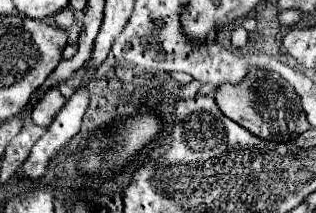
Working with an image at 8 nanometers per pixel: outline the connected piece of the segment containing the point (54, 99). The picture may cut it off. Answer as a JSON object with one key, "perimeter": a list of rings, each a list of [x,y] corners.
{"perimeter":[[[49,89],[39,101],[37,101],[37,105],[33,107],[33,111],[31,111],[31,117],[33,117],[33,121],[35,121],[35,125],[39,125],[39,127],[49,127],[51,125],[51,121],[55,119],[55,115],[57,115],[57,111],[63,107],[63,103],[65,103],[65,97],[59,93],[59,89]]]}

